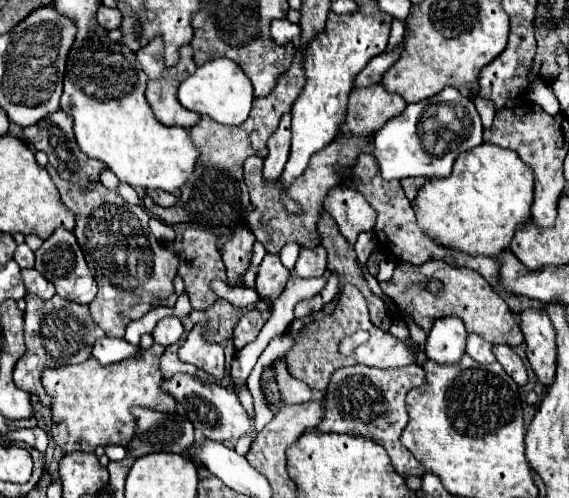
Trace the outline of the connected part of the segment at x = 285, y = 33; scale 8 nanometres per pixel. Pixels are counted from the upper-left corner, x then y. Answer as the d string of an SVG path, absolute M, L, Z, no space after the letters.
M273 20L273 22L271 22L271 36L273 36L273 40L275 40L279 46L285 46L285 44L293 42L295 36L299 38L299 34L301 34L299 24L291 24L291 22L287 22L287 20Z

